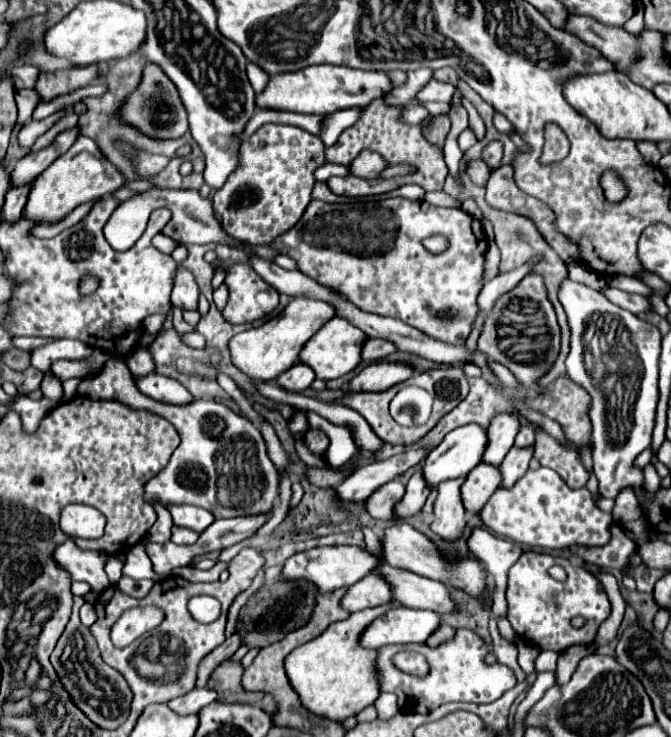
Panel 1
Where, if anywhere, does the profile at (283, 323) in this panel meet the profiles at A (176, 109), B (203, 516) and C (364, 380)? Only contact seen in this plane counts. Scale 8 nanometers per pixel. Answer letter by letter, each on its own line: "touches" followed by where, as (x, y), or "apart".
A: apart
B: apart
C: apart

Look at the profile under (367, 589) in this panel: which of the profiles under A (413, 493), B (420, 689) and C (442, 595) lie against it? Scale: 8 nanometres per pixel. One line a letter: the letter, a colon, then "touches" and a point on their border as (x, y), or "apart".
A: apart
B: apart
C: touches (385, 582)

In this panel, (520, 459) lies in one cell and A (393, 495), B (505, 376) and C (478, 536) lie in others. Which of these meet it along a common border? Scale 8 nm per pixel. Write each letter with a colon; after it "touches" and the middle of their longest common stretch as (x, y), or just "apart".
A: apart
B: apart
C: apart

